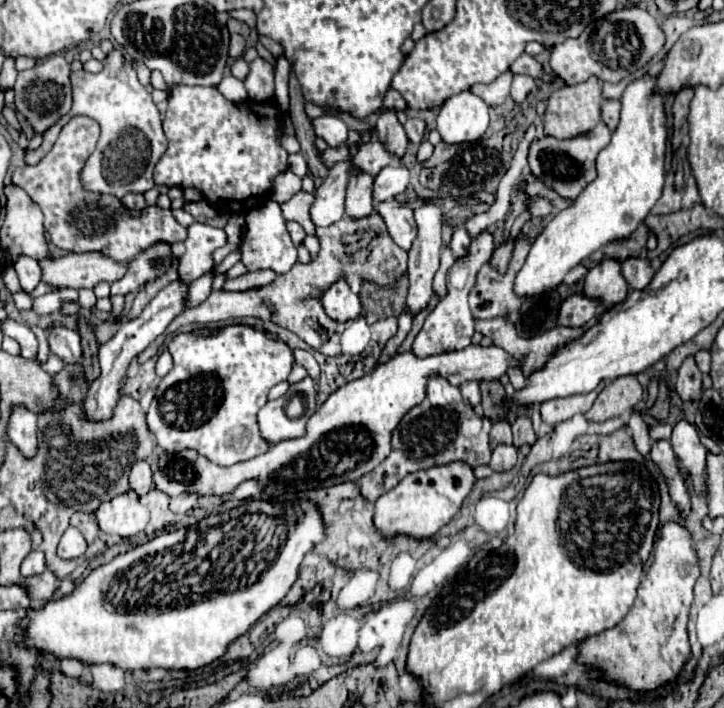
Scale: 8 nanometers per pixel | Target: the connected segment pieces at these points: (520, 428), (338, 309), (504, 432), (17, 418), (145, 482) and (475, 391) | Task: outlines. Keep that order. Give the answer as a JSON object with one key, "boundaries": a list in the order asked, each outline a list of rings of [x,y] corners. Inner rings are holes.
{"boundaries":[[[[518,416],[516,422],[512,424],[512,432],[514,432],[514,446],[516,448],[530,446],[530,444],[536,442],[536,434],[532,430],[530,416]]],[[[340,280],[340,282],[332,284],[326,290],[326,294],[322,296],[322,304],[324,304],[326,314],[336,322],[354,320],[362,312],[362,304],[360,304],[358,296],[352,294],[346,280]]],[[[506,418],[492,422],[492,432],[490,432],[490,444],[492,448],[498,444],[512,444],[512,432],[510,432],[510,422]]],[[[12,406],[6,434],[24,456],[34,456],[34,452],[38,450],[36,414],[32,414],[26,406]]],[[[138,460],[138,462],[132,466],[132,470],[130,470],[130,488],[132,488],[136,494],[146,494],[148,490],[154,488],[152,470],[150,470],[148,462]]],[[[464,382],[464,384],[460,386],[460,392],[462,392],[466,404],[470,404],[470,406],[480,404],[480,388],[478,388],[476,382]]]]}

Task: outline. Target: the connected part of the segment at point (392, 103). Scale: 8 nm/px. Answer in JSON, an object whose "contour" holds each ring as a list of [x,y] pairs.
{"contour":[[[388,90],[386,96],[384,96],[384,108],[390,108],[390,110],[404,110],[406,108],[406,102],[402,100],[402,96],[394,90]]]}

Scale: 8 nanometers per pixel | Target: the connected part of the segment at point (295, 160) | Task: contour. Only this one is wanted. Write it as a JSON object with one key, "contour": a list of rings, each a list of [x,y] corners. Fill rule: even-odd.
{"contour":[[[300,152],[289,154],[288,165],[290,166],[290,170],[301,178],[305,177],[308,173],[308,165]]]}

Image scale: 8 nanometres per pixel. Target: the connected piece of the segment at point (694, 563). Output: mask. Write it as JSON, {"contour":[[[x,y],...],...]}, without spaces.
{"contour":[[[666,522],[660,528],[654,544],[654,562],[638,586],[634,606],[620,624],[586,638],[580,646],[578,660],[596,664],[606,672],[608,680],[634,690],[646,692],[674,680],[690,656],[686,622],[698,576],[698,552],[690,530],[684,524]]]}

